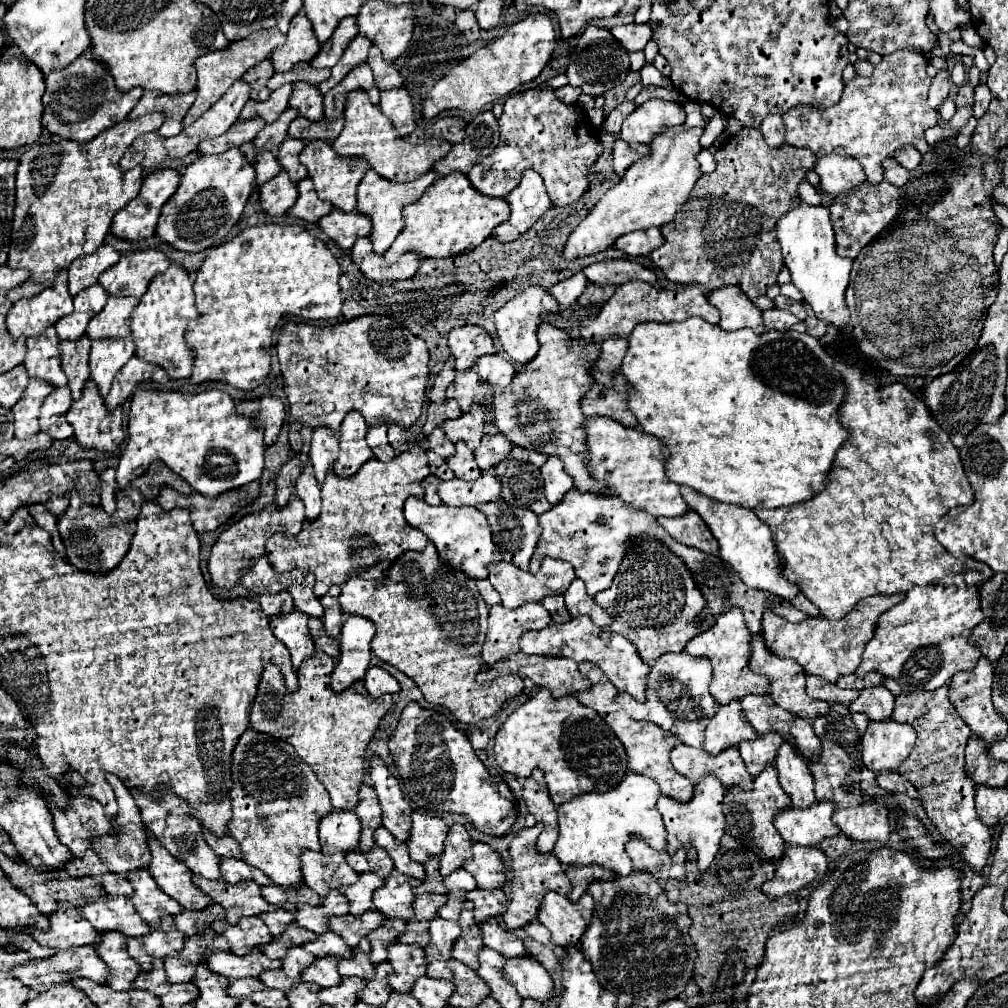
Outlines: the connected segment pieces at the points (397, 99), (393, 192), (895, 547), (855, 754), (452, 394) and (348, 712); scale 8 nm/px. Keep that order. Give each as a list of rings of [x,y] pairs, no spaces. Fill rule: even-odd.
[[[404,86],[384,90],[380,94],[380,110],[392,120],[392,124],[396,126],[400,136],[408,136],[416,128],[412,98]]]
[[[432,168],[432,170],[428,170],[428,172],[424,172],[420,178],[416,178],[416,180],[412,180],[412,182],[392,182],[392,180],[388,180],[388,178],[382,178],[376,170],[368,170],[366,172],[366,176],[362,178],[362,182],[360,182],[360,186],[358,186],[358,204],[356,204],[356,210],[358,212],[364,212],[364,214],[368,214],[370,218],[372,218],[372,234],[370,234],[370,238],[372,238],[372,244],[374,244],[374,248],[380,252],[380,254],[384,254],[386,250],[388,250],[388,246],[396,240],[396,236],[400,234],[400,230],[404,228],[404,218],[402,218],[402,208],[406,206],[406,204],[410,204],[410,202],[416,202],[418,198],[420,198],[420,194],[424,194],[424,190],[432,184],[436,180],[436,170]]]
[[[836,362],[834,366],[842,374],[846,388],[838,420],[848,430],[848,438],[834,456],[824,490],[806,502],[780,510],[764,510],[762,506],[758,510],[754,508],[772,530],[784,578],[800,586],[800,592],[818,606],[824,618],[830,620],[842,618],[858,600],[874,594],[896,594],[906,592],[912,586],[932,584],[980,586],[992,576],[992,570],[982,562],[956,558],[934,538],[934,524],[938,518],[956,504],[966,506],[972,502],[972,488],[964,476],[956,446],[930,416],[926,404],[904,384],[894,382],[882,386],[870,370],[848,366],[844,362]]]
[[[832,704],[826,716],[818,716],[812,722],[816,736],[820,738],[822,750],[816,758],[810,760],[810,772],[816,778],[816,800],[824,798],[834,802],[838,808],[852,808],[862,804],[862,790],[860,790],[860,772],[862,772],[862,746],[860,738],[868,726],[868,718],[864,714],[852,714],[844,704]]]
[[[474,368],[456,372],[454,382],[446,388],[446,396],[458,400],[462,410],[468,410],[468,406],[484,400],[488,396],[488,392],[490,392],[490,386],[478,378]]]
[[[318,650],[302,662],[298,668],[298,690],[290,692],[280,668],[270,660],[258,684],[250,726],[290,742],[296,748],[296,754],[316,772],[318,780],[328,790],[332,806],[338,810],[354,810],[358,802],[356,790],[364,780],[364,750],[378,722],[390,708],[392,696],[382,694],[380,698],[372,698],[362,680],[342,692],[334,692],[330,688],[332,666],[332,658]]]

